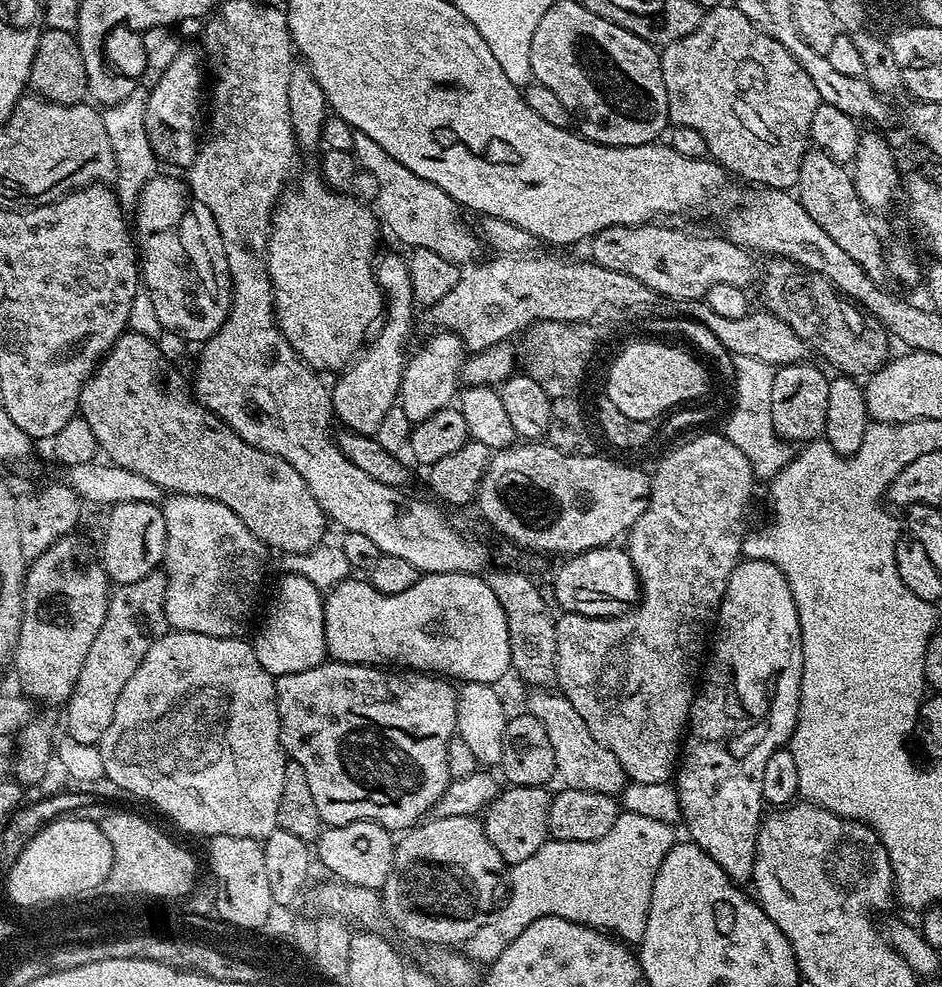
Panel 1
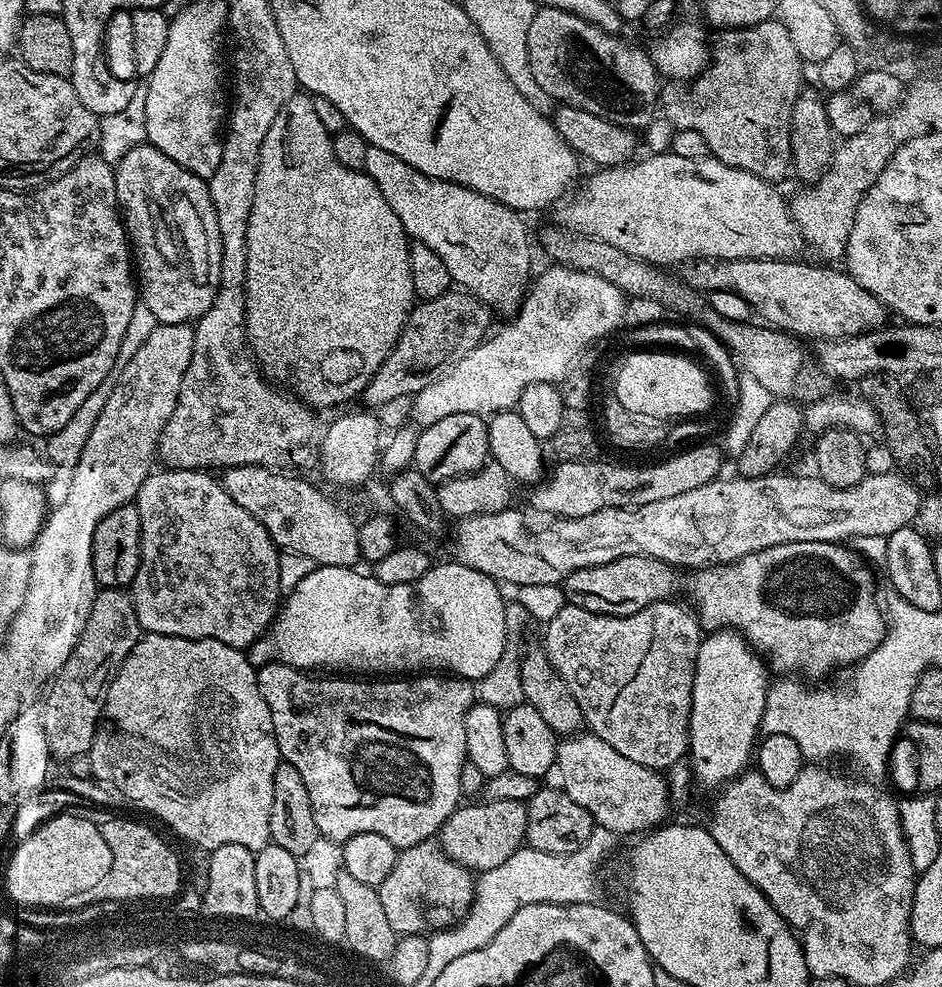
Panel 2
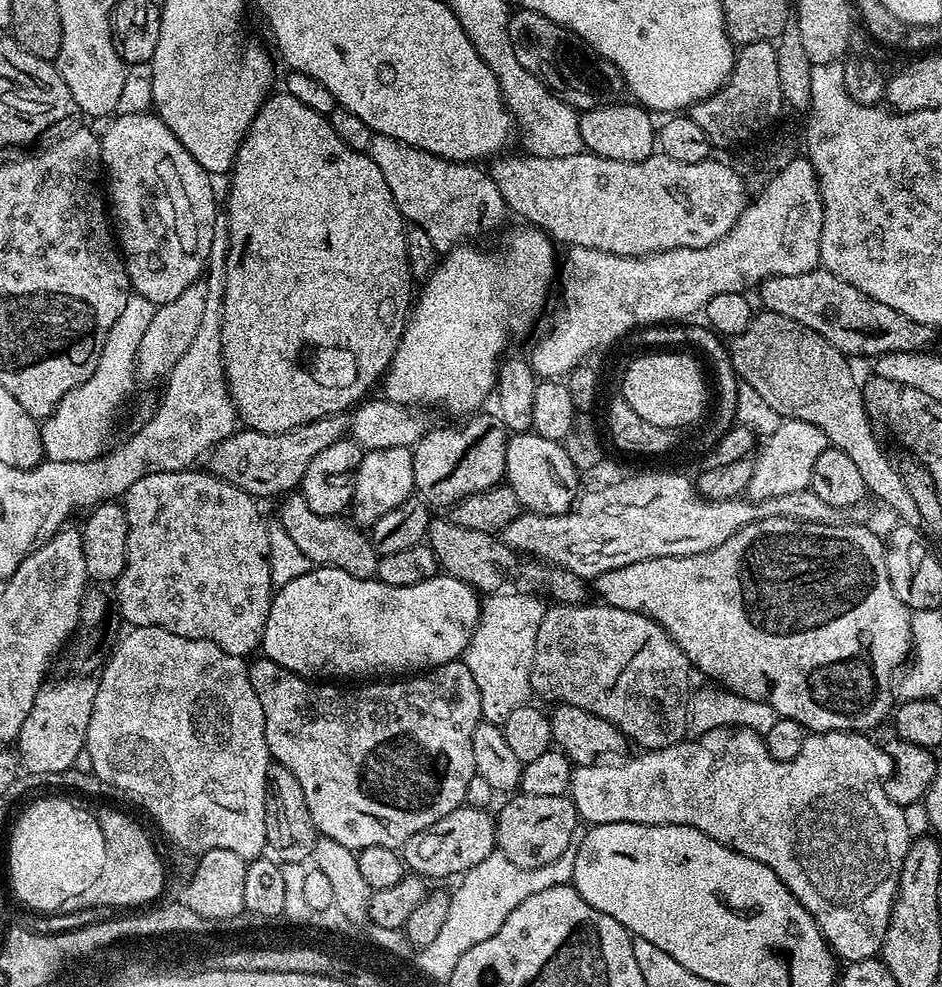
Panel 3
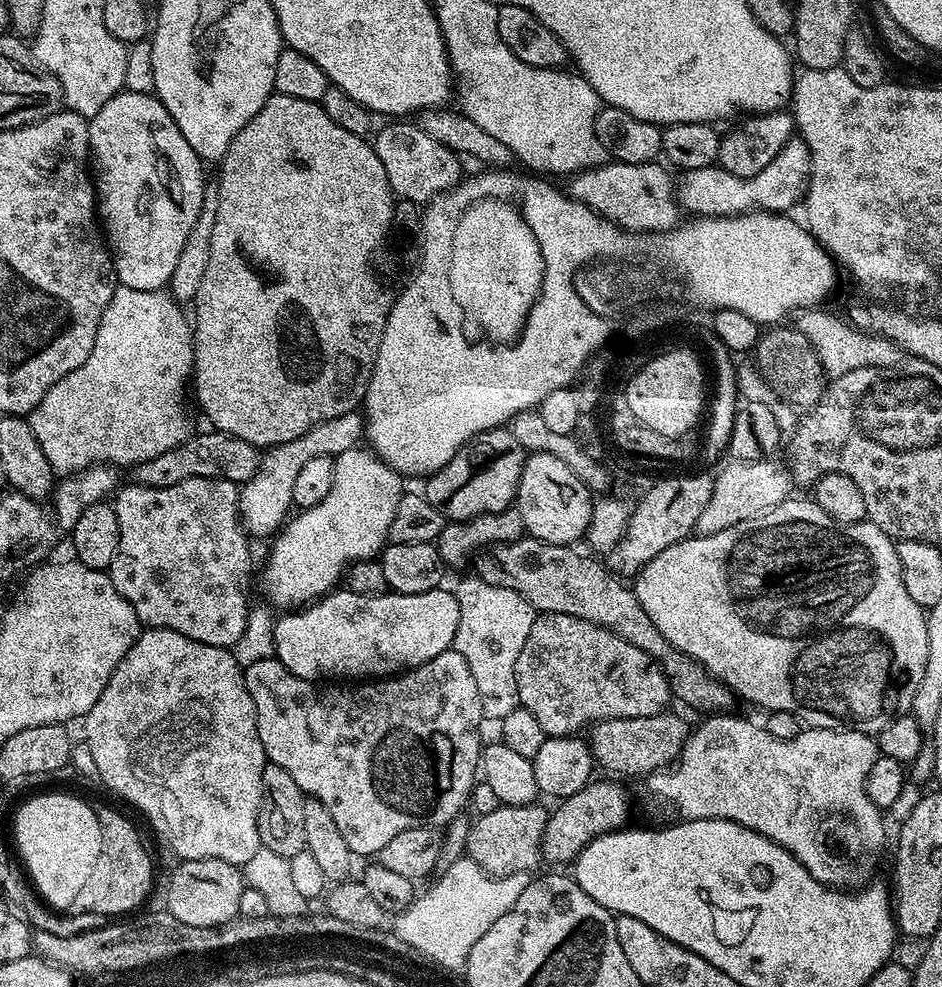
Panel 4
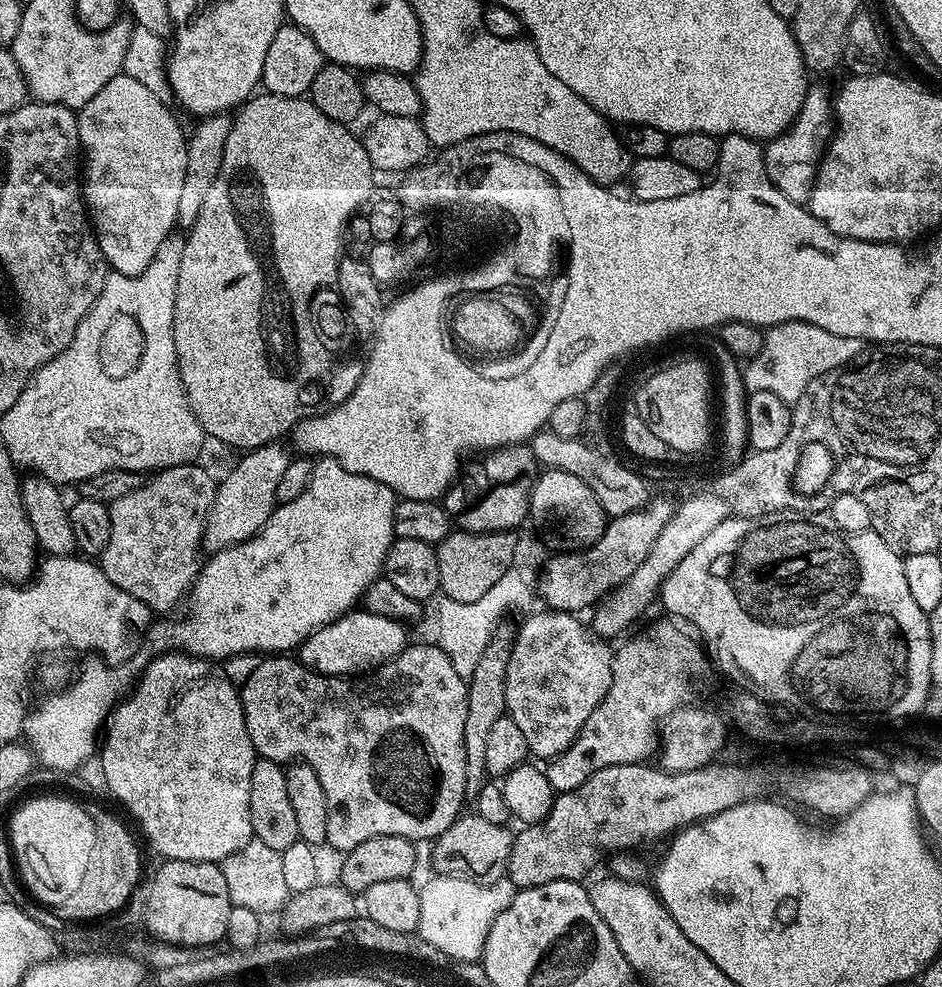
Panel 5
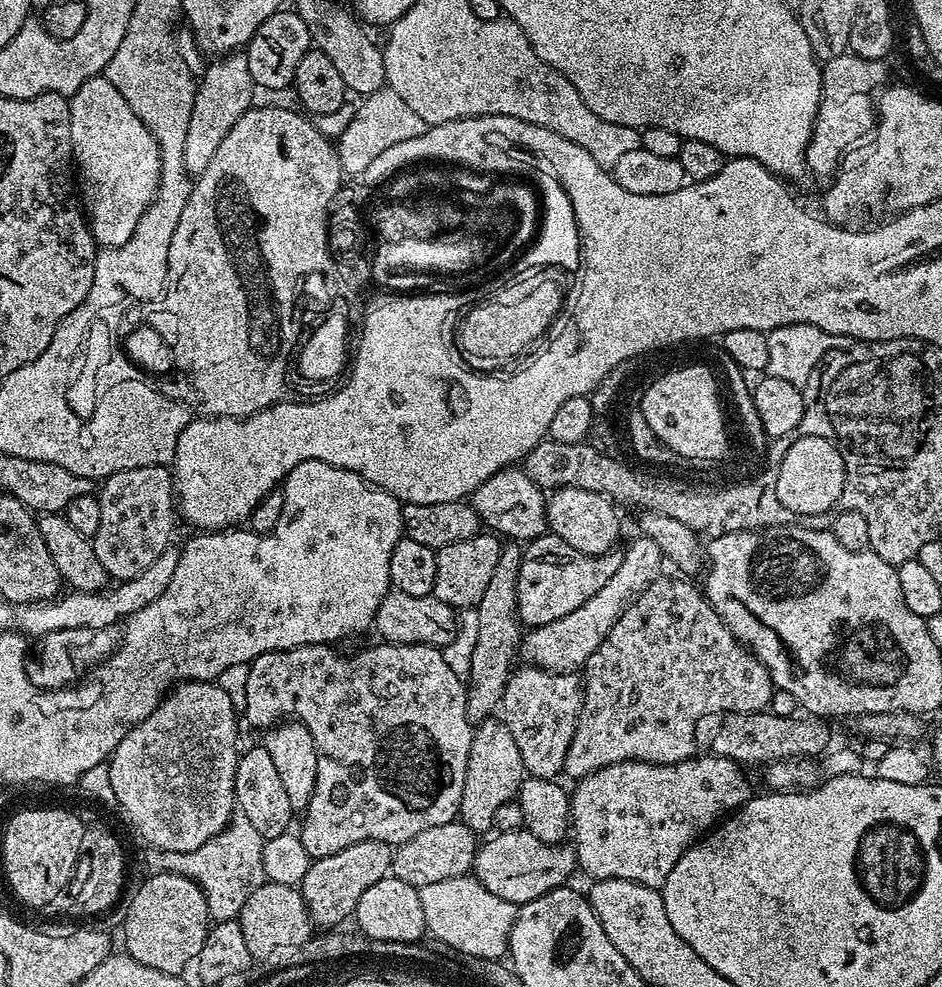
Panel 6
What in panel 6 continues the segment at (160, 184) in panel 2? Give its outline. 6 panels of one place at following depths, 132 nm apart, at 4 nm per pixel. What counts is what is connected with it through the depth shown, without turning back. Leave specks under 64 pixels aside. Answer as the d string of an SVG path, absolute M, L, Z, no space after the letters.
M103 74L82 82L68 105L74 172L78 177L78 196L82 201L88 229L100 248L117 248L130 242L142 214L146 214L152 199L156 197L160 185L160 144L142 118L130 110L130 102L118 94L116 87Z

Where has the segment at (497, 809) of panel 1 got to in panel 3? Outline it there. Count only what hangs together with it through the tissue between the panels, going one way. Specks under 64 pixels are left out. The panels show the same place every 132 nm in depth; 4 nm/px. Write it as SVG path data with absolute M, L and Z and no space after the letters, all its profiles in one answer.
M461 806L446 814L446 818L438 818L438 822L434 822L432 828L406 838L402 845L402 859L409 873L427 878L429 881L444 880L447 876L463 876L465 872L478 866L482 858L495 851L496 822L493 813L482 808Z

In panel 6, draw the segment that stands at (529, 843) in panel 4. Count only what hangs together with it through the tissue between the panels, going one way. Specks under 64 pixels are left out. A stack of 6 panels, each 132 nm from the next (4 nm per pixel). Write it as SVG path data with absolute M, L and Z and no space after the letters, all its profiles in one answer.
M463 822L433 826L416 834L393 851L391 875L402 878L402 882L410 882L410 886L419 889L431 886L434 882L446 882L446 878L467 876L472 872L477 847L477 833L468 829Z

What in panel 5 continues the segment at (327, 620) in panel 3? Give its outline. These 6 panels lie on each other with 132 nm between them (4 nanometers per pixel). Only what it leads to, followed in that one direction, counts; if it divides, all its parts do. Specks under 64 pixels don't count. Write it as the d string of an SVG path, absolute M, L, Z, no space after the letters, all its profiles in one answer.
M353 610L307 636L298 649L298 659L306 667L327 676L356 678L381 668L387 660L393 660L408 647L410 637L404 628L407 627L394 618L367 610Z

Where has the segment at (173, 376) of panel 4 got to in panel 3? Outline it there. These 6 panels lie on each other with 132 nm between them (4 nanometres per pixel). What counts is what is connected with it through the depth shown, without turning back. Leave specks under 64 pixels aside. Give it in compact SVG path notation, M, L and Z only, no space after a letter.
M129 295L126 310L118 314L118 322L114 322L114 326L110 326L110 334L106 334L106 346L102 346L102 358L94 374L67 392L62 402L58 402L56 409L45 416L40 424L40 437L47 459L54 462L86 462L95 460L105 451L104 443L108 440L116 407L131 394L132 387L138 384L136 351L156 309L157 305L146 298Z

